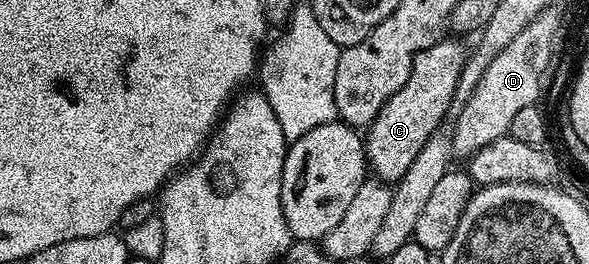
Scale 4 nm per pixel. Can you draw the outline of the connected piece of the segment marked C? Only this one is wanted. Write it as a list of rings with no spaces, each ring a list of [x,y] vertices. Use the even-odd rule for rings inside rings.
[[[440,39],[433,47],[422,49],[419,52],[415,57],[413,71],[409,75],[405,87],[401,87],[401,91],[397,91],[397,95],[389,98],[383,110],[377,115],[377,119],[366,130],[365,152],[370,172],[384,183],[397,183],[402,179],[405,171],[409,171],[409,167],[413,164],[413,159],[417,159],[421,147],[425,147],[425,143],[433,134],[440,132],[442,125],[439,124],[446,119],[451,105],[456,104],[455,88],[458,85],[462,67],[468,61],[469,53],[467,49],[463,50],[463,45],[459,42],[462,40],[447,40]]]

